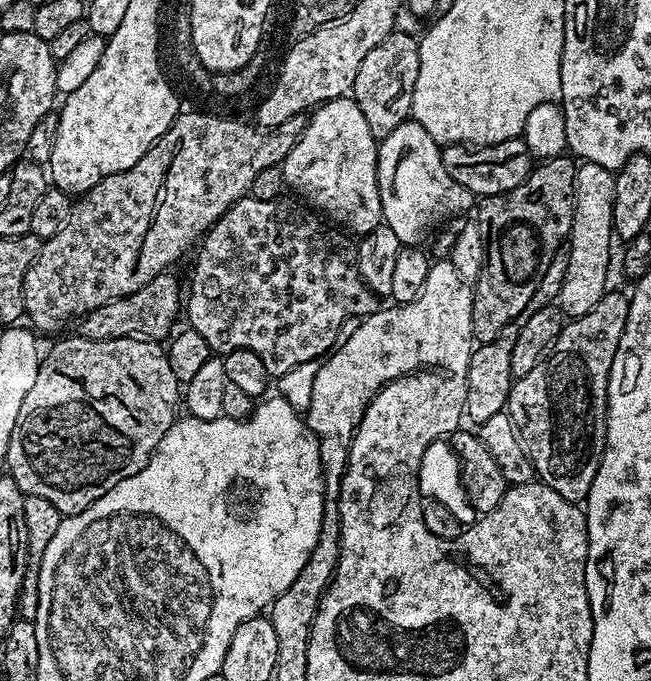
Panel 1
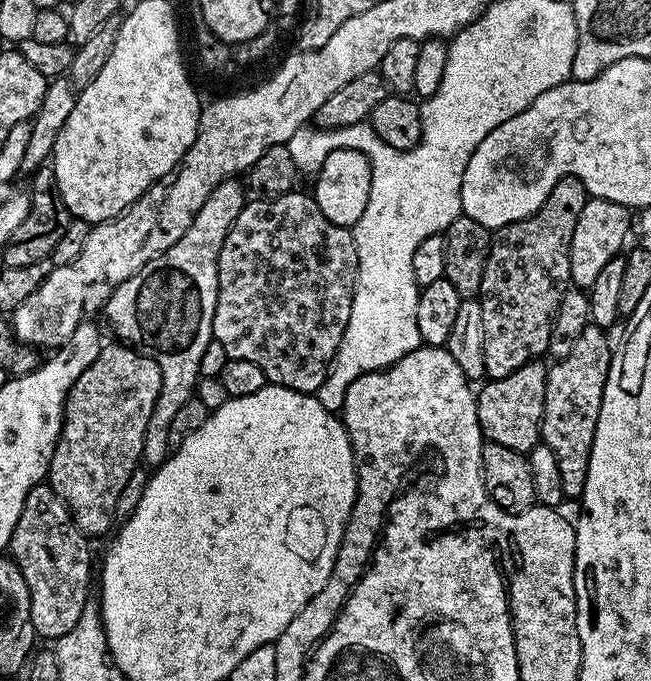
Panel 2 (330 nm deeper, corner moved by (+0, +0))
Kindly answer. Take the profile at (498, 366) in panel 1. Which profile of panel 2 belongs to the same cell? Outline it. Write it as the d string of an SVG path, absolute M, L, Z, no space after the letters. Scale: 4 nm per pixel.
M539 359L531 360L514 370L514 374L506 374L506 378L488 380L483 385L485 388L475 393L475 412L485 441L493 440L498 442L498 446L510 446L510 450L525 454L541 443L540 427L544 421L548 368L540 363Z

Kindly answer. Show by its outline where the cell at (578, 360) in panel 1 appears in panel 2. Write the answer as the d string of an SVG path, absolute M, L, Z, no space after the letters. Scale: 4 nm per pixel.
M589 322L586 330L582 330L578 342L574 342L570 354L548 368L544 421L540 435L542 442L554 450L554 458L558 458L562 490L569 501L579 501L584 495L598 414L602 410L602 394L606 390L606 378L614 351L613 341L608 341L608 335L605 329Z

